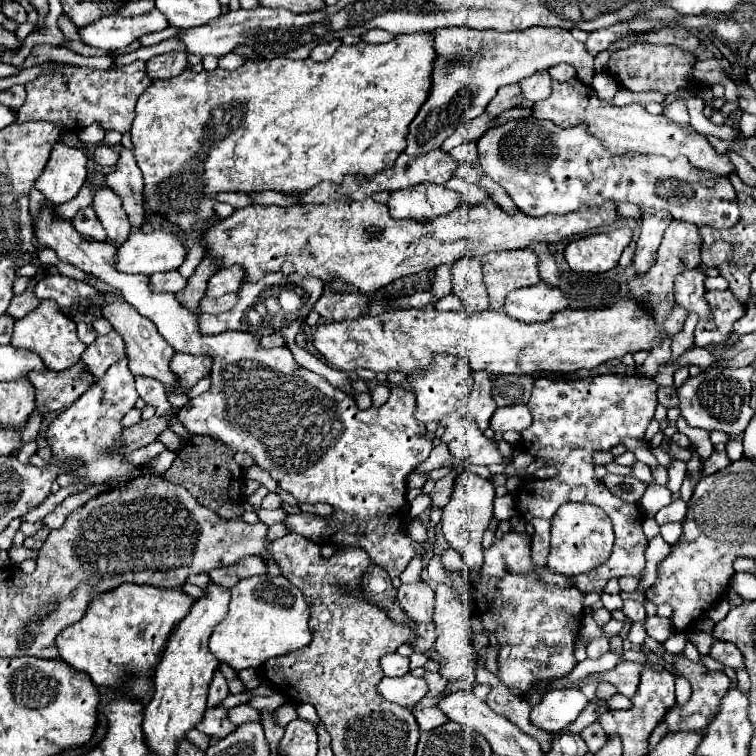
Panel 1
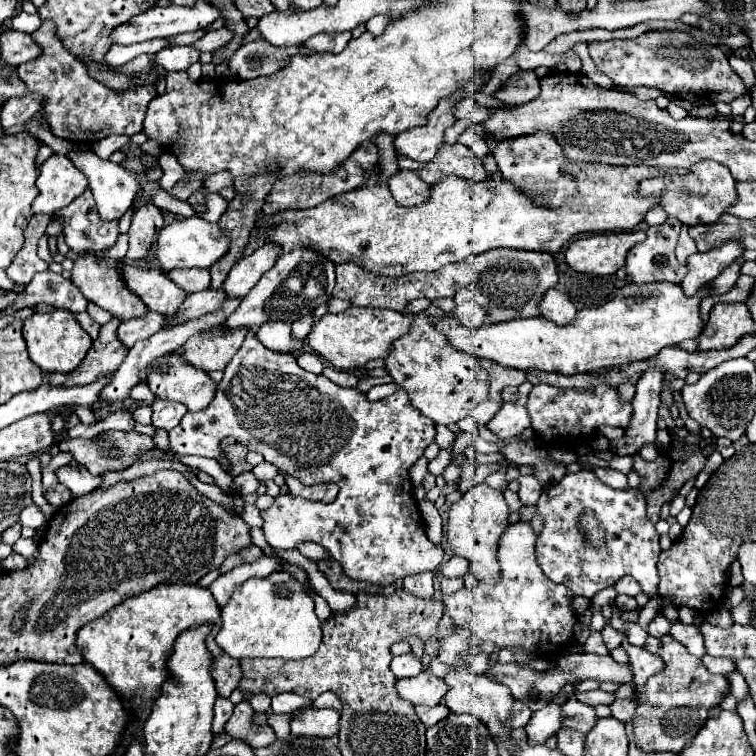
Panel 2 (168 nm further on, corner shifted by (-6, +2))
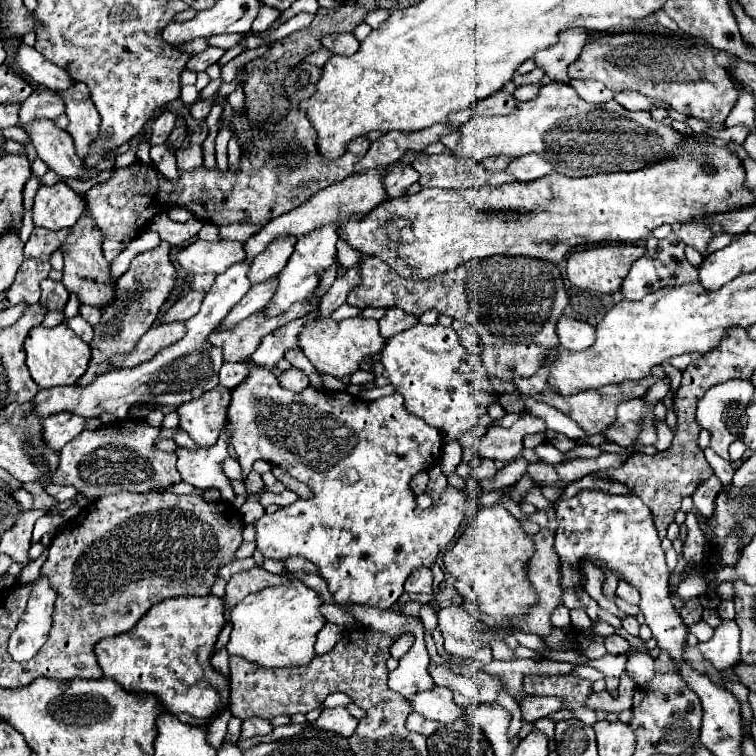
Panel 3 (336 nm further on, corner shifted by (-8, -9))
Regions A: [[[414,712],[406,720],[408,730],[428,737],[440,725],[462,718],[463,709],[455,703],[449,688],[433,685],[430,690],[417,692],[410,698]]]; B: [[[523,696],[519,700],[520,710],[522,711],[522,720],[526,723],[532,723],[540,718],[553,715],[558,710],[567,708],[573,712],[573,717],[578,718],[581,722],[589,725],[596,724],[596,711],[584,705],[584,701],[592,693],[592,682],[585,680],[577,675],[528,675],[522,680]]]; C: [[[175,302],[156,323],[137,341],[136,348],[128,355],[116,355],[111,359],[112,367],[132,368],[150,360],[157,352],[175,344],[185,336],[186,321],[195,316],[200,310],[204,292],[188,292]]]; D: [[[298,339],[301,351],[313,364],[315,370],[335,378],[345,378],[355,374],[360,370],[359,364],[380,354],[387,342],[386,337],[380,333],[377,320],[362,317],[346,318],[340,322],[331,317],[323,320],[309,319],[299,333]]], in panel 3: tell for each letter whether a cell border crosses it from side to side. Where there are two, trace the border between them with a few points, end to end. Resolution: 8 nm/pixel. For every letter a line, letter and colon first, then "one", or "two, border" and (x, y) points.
A: two, border (414, 712), (417, 711), (440, 724)
B: two, border (523, 695), (557, 696), (564, 703), (565, 707)
C: two, border (185, 321), (176, 320), (169, 323), (155, 324)
D: one

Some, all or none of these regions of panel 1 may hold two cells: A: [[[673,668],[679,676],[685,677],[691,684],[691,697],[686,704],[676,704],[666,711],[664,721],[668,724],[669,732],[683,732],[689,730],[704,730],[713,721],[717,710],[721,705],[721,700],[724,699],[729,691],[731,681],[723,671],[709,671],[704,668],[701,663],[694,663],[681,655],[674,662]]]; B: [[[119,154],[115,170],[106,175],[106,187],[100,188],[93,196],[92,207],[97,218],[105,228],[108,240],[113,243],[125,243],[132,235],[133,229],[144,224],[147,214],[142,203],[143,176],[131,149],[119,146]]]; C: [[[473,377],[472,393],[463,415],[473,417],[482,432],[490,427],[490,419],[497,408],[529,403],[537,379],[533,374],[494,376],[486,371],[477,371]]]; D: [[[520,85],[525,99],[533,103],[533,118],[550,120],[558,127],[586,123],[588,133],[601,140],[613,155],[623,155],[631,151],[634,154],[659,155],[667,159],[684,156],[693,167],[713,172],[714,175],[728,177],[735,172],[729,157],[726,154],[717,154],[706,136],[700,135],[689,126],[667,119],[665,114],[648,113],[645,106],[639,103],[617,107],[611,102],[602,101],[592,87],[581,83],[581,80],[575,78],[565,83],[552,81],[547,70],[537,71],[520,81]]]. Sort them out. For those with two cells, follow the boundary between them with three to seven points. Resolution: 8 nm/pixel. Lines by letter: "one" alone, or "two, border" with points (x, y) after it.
A: one
B: two, border (106, 186), (119, 197), (122, 208), (133, 228)
C: two, border (494, 376), (491, 379), (491, 395), (498, 407)
D: two, border (553, 81), (551, 83), (552, 90), (549, 94), (545, 98), (536, 100), (533, 103)

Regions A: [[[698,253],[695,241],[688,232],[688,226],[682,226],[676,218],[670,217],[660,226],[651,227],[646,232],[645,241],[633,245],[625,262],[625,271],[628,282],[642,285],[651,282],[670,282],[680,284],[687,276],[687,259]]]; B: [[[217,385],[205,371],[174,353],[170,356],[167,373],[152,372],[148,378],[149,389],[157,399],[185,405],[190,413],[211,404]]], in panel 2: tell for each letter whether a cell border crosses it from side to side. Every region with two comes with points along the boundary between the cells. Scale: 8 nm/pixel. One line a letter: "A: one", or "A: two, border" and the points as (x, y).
A: two, border (682, 226), (675, 245), (675, 256), (685, 265)
B: one

